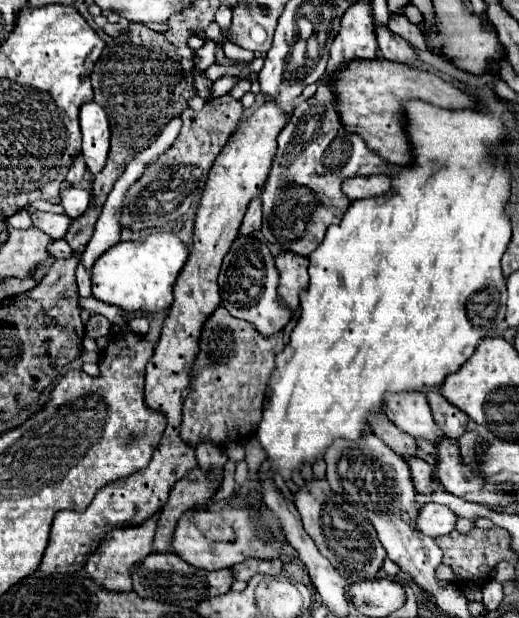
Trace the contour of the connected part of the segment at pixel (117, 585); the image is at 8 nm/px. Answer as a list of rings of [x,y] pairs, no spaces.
[[[160,514],[150,516],[144,524],[140,526],[130,526],[130,528],[114,528],[110,536],[106,536],[96,552],[88,556],[86,570],[92,580],[98,580],[106,590],[116,590],[116,592],[130,592],[132,590],[132,580],[130,580],[130,568],[144,560],[152,552],[152,540],[154,540],[154,530]]]

